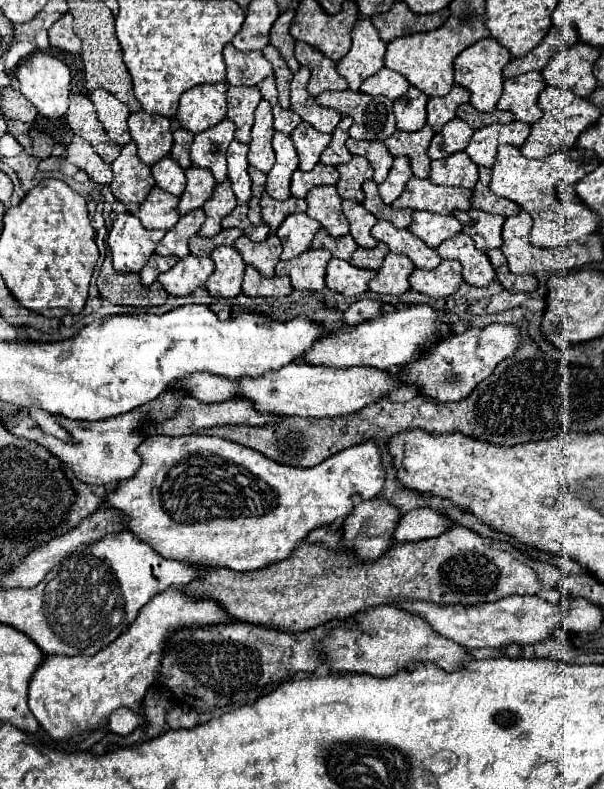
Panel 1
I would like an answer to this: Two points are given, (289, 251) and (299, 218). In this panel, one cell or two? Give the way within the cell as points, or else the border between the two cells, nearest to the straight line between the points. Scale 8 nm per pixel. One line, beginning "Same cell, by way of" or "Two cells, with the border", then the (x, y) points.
Same cell, by way of (287, 248), (291, 244), (298, 231)

